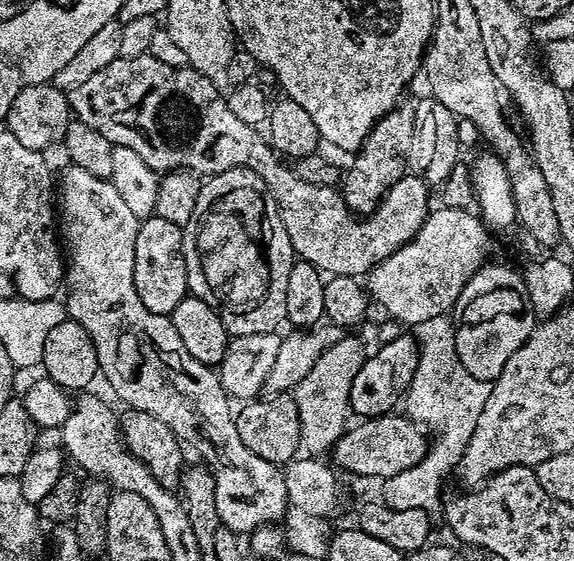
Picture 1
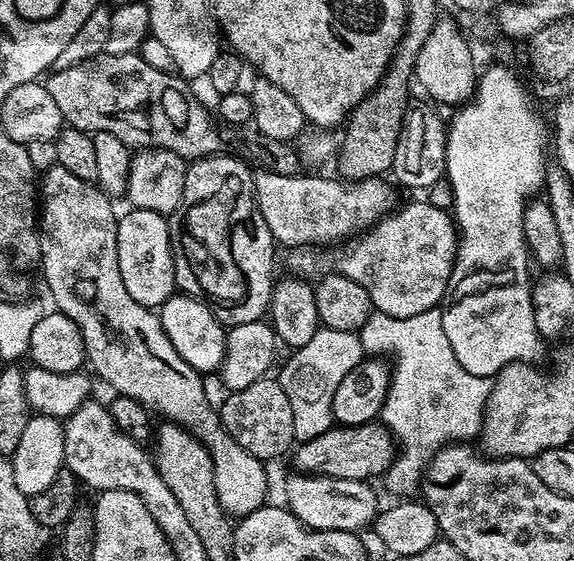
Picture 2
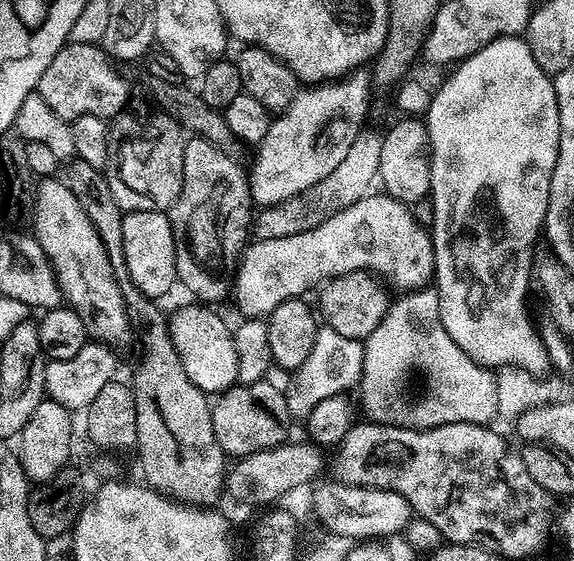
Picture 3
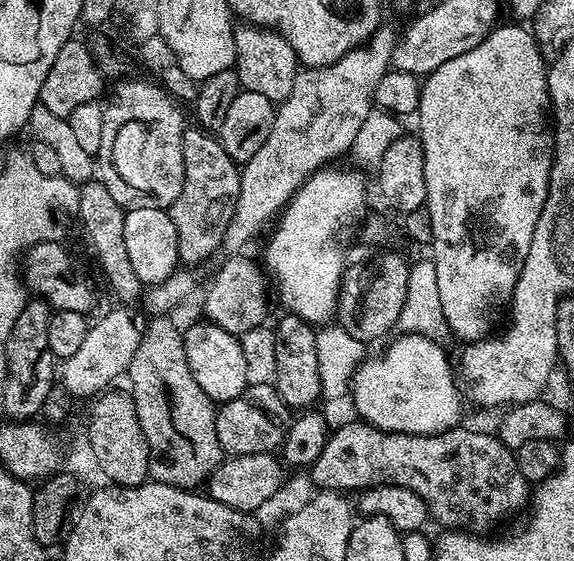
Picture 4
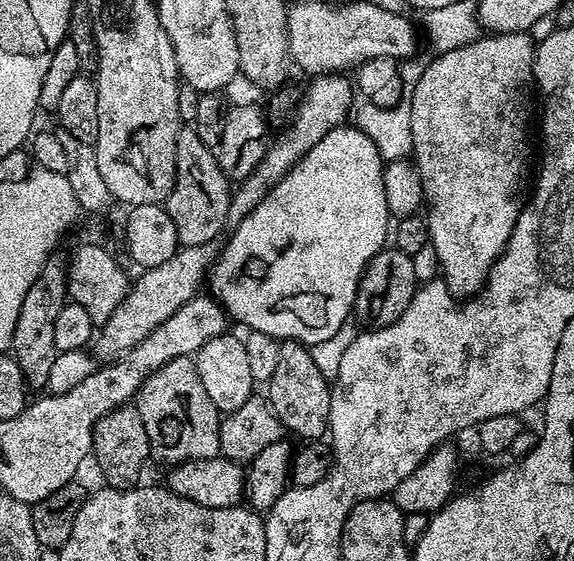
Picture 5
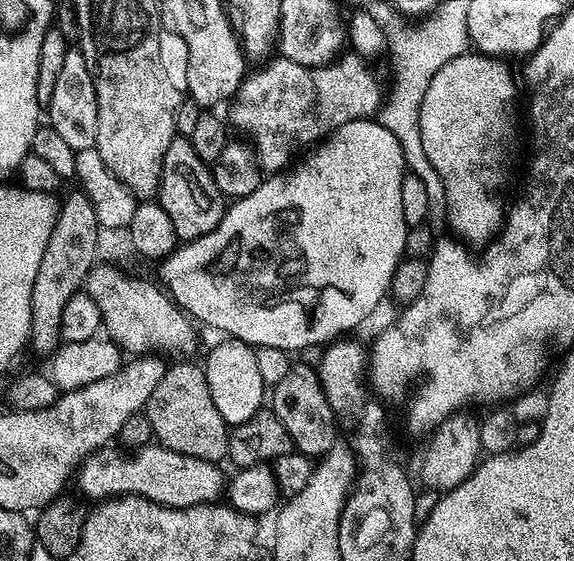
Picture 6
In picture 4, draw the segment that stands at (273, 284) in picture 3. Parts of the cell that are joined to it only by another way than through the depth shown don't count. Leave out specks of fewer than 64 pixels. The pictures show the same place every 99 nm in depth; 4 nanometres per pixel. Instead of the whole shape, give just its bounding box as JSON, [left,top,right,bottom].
[204,254,270,338]

